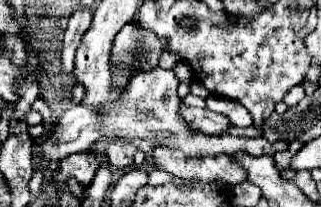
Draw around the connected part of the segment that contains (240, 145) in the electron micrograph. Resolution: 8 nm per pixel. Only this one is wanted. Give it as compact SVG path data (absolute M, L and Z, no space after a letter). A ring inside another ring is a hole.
M154 69L152 73L138 73L120 93L120 97L112 103L112 107L102 113L102 115L92 115L92 111L88 111L84 105L76 105L72 109L68 109L58 125L54 127L52 135L48 139L44 139L40 145L38 145L38 155L46 161L58 161L58 159L64 159L66 155L70 153L76 153L76 151L84 151L84 149L92 149L98 155L98 161L100 164L107 162L108 158L100 145L104 137L108 139L114 139L114 137L124 137L124 139L134 139L134 137L140 137L140 139L152 139L152 135L156 131L170 131L172 137L164 141L166 147L176 147L176 149L182 149L186 155L214 155L214 153L226 153L226 155L232 155L236 151L246 151L254 157L260 157L260 155L274 155L278 151L288 151L288 143L286 141L268 141L264 137L230 137L230 135L222 135L222 137L210 137L210 135L204 135L204 133L196 133L192 131L178 115L178 105L180 105L180 97L176 93L180 85L180 79L178 75L172 71L172 69ZM138 109L146 109L154 115L152 121L148 123L140 123L136 121L136 111Z

